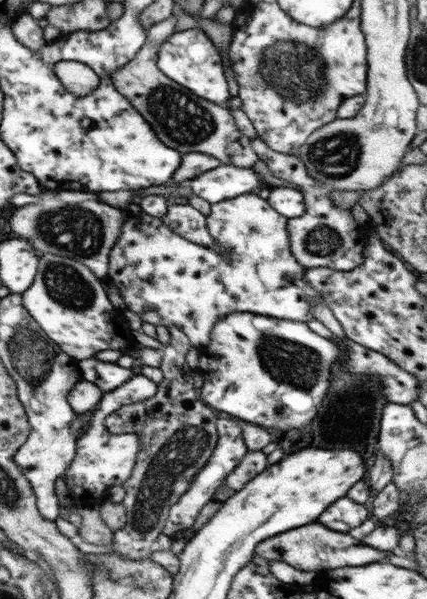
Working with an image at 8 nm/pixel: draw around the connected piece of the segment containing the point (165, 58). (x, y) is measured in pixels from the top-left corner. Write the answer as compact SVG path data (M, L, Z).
M191 28L174 32L162 42L157 52L157 68L171 80L188 88L205 100L224 106L230 96L227 78L218 49L202 29Z

